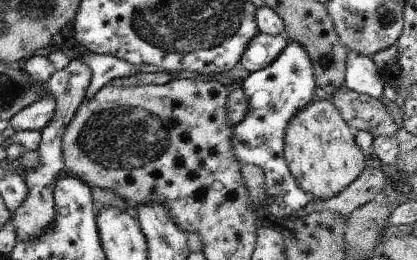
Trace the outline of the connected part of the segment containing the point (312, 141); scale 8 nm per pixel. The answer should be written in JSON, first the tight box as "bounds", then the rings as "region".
{"bounds":[284,95,366,202],"region":[[[327,95],[309,103],[289,121],[284,136],[284,157],[299,188],[312,197],[311,202],[338,195],[366,169],[366,153],[355,143],[354,136],[355,131]]]}

